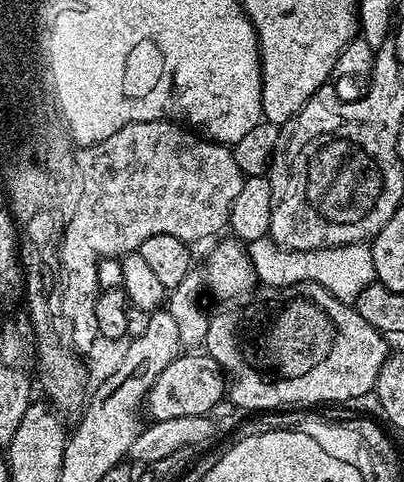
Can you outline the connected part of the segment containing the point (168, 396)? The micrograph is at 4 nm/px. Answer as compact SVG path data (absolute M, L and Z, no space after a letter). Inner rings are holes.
M194 351L183 352L172 363L168 363L164 371L160 371L144 402L145 412L153 420L184 419L184 415L205 417L227 396L228 378L216 363L216 359L212 359L209 355L197 357L198 355Z

